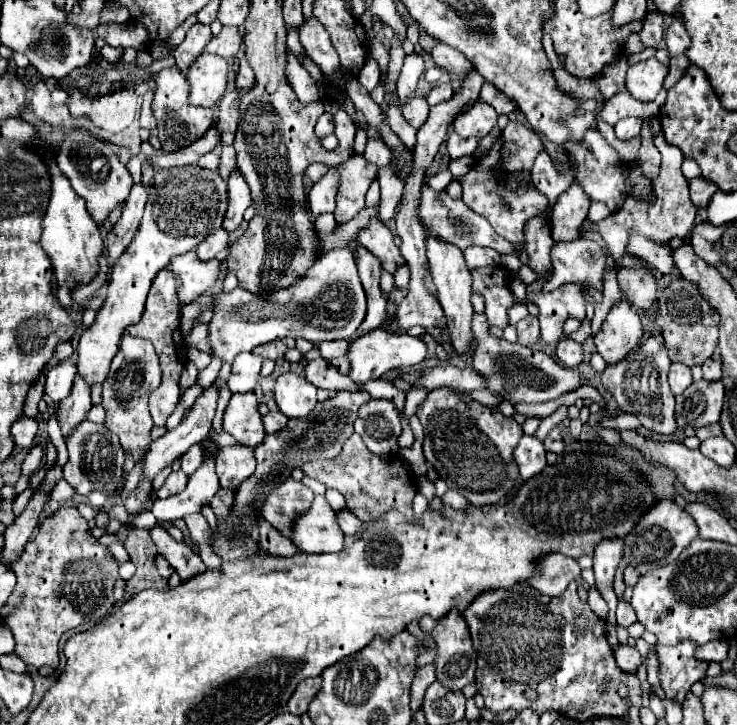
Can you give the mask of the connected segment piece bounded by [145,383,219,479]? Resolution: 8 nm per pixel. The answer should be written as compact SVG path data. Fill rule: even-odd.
M213 383L203 389L201 397L197 397L187 417L175 429L151 443L151 449L145 457L145 473L149 475L149 479L153 479L163 467L171 465L177 457L181 457L191 445L201 443L207 437L215 415L217 399L219 385Z

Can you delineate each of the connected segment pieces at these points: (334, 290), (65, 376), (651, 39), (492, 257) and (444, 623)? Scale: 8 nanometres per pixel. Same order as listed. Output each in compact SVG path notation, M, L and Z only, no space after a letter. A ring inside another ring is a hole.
M333 249L331 253L317 257L315 265L307 269L307 273L299 277L295 285L289 285L289 289L277 289L275 293L267 295L253 295L237 287L229 293L215 293L213 299L213 317L207 323L207 339L213 357L219 357L227 363L233 363L241 351L251 351L257 345L285 337L301 337L313 343L351 339L367 313L355 257L349 249Z
M69 359L61 361L57 367L53 367L47 373L45 395L51 397L53 403L59 403L61 399L65 399L71 393L71 385L73 385L75 375L77 375L77 367Z
M651 11L647 13L645 21L643 21L643 29L639 33L641 37L641 43L645 47L659 47L659 43L663 41L663 13L657 13L657 11Z
M471 246L463 254L469 269L487 267L487 265L499 265L499 261L501 261L499 253L493 251L493 249L489 249L489 247Z
M449 613L447 617L433 621L431 617L423 617L419 621L421 631L429 633L433 637L433 641L437 643L437 657L433 661L435 665L435 675L437 681L443 683L447 689L451 691L461 691L465 685L469 685L475 679L475 651L471 645L471 637L469 637L469 629L467 623L463 621L463 617L459 613Z

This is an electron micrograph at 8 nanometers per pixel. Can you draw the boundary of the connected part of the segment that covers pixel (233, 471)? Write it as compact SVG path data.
M245 445L223 447L215 457L215 465L221 485L233 491L241 481L245 481L255 471L253 449Z

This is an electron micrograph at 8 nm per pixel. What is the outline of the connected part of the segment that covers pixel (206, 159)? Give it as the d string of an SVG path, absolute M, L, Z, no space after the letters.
M211 151L211 153L203 155L203 157L197 161L197 165L203 167L203 169L217 171L217 167L219 167L219 151Z

